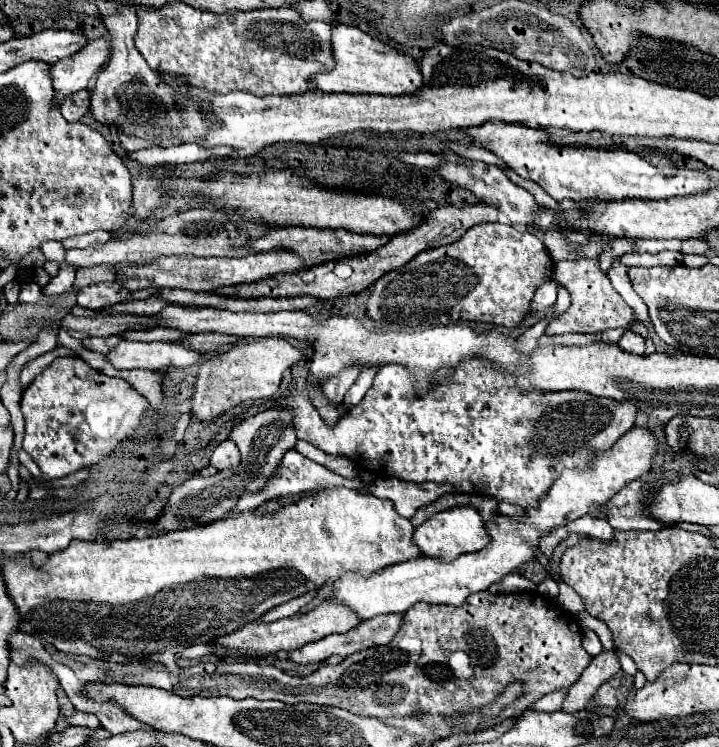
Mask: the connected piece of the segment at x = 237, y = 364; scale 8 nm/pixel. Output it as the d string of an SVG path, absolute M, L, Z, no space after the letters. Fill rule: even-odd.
M258 337L248 343L236 343L236 347L226 353L216 353L200 365L196 391L190 399L192 417L196 417L200 423L212 423L216 417L242 405L244 401L270 399L278 391L284 371L302 357L304 351L290 345L290 341L284 337Z

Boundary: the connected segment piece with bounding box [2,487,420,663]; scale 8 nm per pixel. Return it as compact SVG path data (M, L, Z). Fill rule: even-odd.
M330 487L330 489L322 489L322 491L302 493L298 503L292 501L292 503L280 505L276 511L272 511L276 507L274 501L268 501L262 507L268 507L270 511L260 513L260 511L252 509L252 511L244 511L244 513L230 513L228 517L214 521L210 525L184 529L184 531L170 531L170 533L152 535L152 537L132 537L126 541L94 541L94 543L72 541L66 549L52 553L48 563L44 565L44 569L34 567L32 561L24 555L18 555L16 559L6 559L6 563L2 563L2 569L6 575L6 587L20 611L20 615L24 617L20 631L36 635L40 641L54 645L58 651L88 655L92 659L104 659L104 661L114 661L114 663L140 663L140 661L148 661L148 659L162 655L162 661L170 663L172 655L176 655L180 649L214 641L226 633L234 633L242 625L262 619L262 615L266 611L270 611L286 601L292 601L312 589L318 589L318 585L324 585L326 581L334 581L346 571L360 571L362 575L370 575L388 565L408 561L408 559L414 559L420 555L420 549L412 543L412 523L408 519L400 517L394 511L390 501L378 499L374 495L362 495L362 493L346 489L346 487Z

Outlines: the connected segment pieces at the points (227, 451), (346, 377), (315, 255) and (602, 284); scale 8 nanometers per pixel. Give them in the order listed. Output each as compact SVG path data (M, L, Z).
M232 439L222 441L222 443L214 449L214 453L212 453L212 457L210 457L210 465L216 467L218 471L220 471L220 469L236 467L238 463L240 463L240 453L238 453L238 447L236 447L236 443L234 443Z
M348 367L344 369L340 375L328 379L324 385L322 385L322 393L324 393L324 399L330 401L332 405L342 405L342 399L346 395L346 391L350 389L350 385L358 379L358 373L362 369L360 367Z
M284 227L284 229L272 229L268 231L264 237L258 239L248 239L246 245L242 245L242 249L246 249L248 253L266 253L272 249L290 249L296 251L298 255L302 255L306 261L316 261L316 259L334 259L334 257L342 257L352 253L360 253L360 251L374 251L380 245L386 245L390 241L388 235L358 235L346 229L304 229L304 227Z
M570 259L554 263L552 279L566 287L572 299L572 305L566 313L558 315L546 329L546 335L560 333L602 333L606 329L628 329L634 323L634 311L626 305L626 301L614 291L608 275L600 269L600 261L596 259Z

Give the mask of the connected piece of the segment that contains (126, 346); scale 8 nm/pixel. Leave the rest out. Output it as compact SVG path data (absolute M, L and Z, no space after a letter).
M120 341L106 353L106 359L116 369L160 369L160 367L188 367L200 359L200 353L176 343L140 343Z

